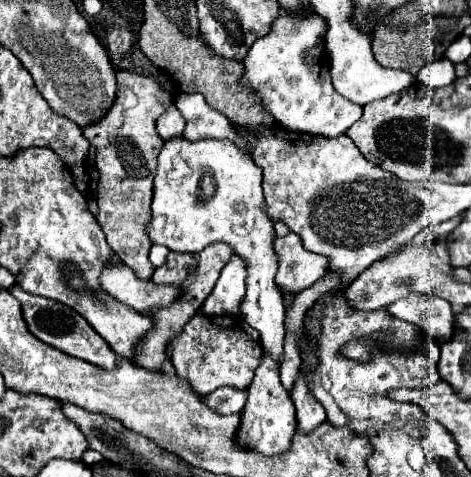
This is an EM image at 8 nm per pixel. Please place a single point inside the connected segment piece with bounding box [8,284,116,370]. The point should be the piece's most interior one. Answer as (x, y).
(57, 325)

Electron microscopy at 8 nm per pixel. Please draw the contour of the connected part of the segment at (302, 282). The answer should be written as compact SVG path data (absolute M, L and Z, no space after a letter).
M288 232L286 236L276 236L274 238L274 252L280 260L278 266L278 274L276 274L276 284L280 290L288 290L288 292L300 292L304 288L310 288L318 278L322 278L326 274L326 270L330 268L330 260L326 260L326 256L322 254L314 254L310 250L306 250L302 246L302 240Z

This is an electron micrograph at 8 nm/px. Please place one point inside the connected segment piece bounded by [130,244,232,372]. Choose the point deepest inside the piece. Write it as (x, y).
(195, 274)

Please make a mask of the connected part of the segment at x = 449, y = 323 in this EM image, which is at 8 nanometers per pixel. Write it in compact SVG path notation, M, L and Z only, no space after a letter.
M410 294L388 306L388 312L400 320L412 322L436 340L448 340L454 334L454 312L448 300L430 294Z

